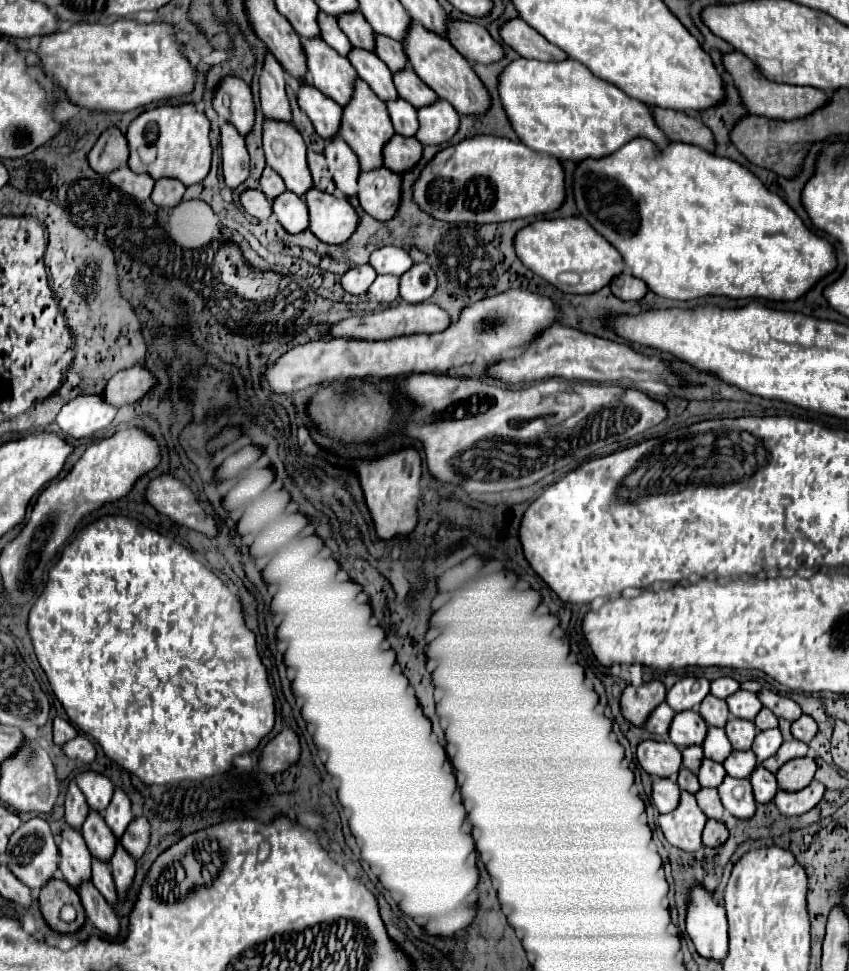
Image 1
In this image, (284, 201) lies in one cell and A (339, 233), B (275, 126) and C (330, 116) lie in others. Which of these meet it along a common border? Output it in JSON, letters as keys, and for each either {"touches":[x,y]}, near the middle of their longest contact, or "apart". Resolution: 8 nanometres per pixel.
{"A":{"touches":[307,211]},"B":{"touches":[294,193]},"C":"apart"}

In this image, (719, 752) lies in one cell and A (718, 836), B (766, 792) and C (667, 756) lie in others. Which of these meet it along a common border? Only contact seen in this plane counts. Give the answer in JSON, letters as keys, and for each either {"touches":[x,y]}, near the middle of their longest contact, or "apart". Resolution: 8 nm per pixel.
{"A":"apart","B":"apart","C":"apart"}

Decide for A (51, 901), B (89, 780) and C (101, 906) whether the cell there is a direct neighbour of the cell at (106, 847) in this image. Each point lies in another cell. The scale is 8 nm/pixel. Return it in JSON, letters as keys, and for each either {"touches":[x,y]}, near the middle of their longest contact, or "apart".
{"A":"apart","B":{"touches":[96,811]},"C":"apart"}

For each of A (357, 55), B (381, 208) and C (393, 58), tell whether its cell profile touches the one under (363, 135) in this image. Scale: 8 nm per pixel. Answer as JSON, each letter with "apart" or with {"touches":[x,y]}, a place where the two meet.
{"A":{"touches":[370,89]},"B":{"touches":[373,169]},"C":"apart"}

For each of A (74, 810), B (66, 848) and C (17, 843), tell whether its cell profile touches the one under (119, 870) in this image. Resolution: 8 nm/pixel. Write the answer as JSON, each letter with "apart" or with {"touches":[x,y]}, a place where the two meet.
{"A":"apart","B":"apart","C":"apart"}

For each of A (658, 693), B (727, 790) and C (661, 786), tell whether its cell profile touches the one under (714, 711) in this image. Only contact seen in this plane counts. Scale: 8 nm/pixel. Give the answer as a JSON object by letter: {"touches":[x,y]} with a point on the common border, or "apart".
{"A":"apart","B":"apart","C":"apart"}

